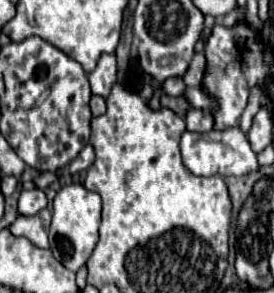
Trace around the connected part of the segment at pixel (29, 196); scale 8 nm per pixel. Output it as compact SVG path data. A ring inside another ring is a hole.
M39 189L21 191L21 195L19 195L19 213L21 215L35 215L43 207L47 207L47 197L43 191L39 191Z

